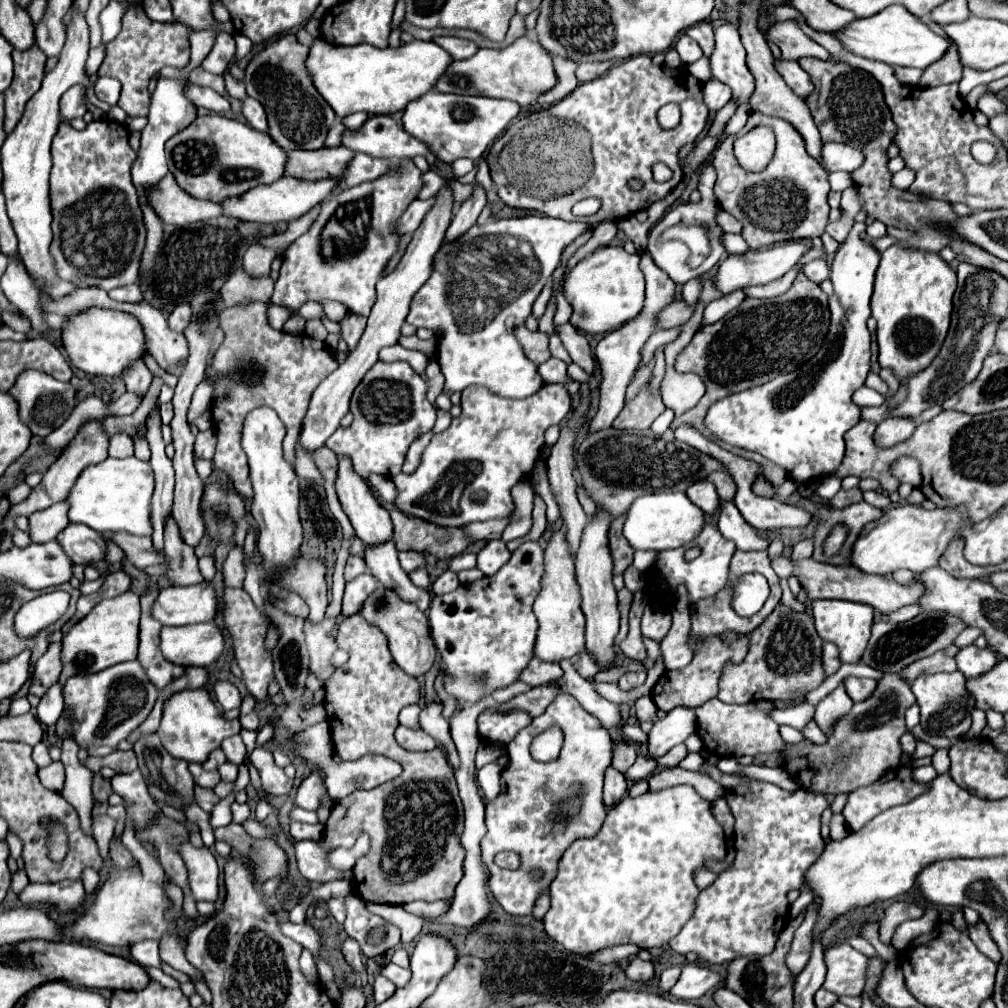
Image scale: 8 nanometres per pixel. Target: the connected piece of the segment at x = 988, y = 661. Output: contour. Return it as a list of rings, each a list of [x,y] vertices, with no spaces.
[[[966,646],[956,654],[956,662],[958,662],[958,670],[966,676],[966,678],[976,678],[982,676],[984,672],[988,672],[990,668],[994,668],[994,664],[998,664],[998,654],[990,648],[976,648]]]

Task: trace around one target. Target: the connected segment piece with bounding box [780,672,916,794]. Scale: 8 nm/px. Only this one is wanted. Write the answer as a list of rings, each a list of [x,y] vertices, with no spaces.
[[[882,672],[882,678],[878,680],[872,696],[868,696],[864,702],[854,704],[850,714],[840,718],[826,744],[816,746],[808,740],[796,746],[788,744],[780,764],[804,790],[842,794],[852,792],[860,786],[868,786],[888,770],[898,768],[900,736],[906,732],[904,712],[912,704],[916,704],[916,696],[912,696],[908,680],[904,680],[896,672]]]

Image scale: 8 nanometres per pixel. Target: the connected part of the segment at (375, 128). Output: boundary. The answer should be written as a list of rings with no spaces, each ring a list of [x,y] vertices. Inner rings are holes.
[[[370,116],[360,130],[346,130],[342,144],[354,152],[364,152],[374,158],[412,160],[414,156],[428,156],[424,142],[412,138],[396,124],[392,116]]]

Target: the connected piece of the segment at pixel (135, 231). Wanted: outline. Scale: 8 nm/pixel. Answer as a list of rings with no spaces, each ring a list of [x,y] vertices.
[[[92,120],[84,130],[76,130],[70,124],[60,124],[52,142],[52,232],[54,240],[50,252],[56,260],[58,276],[72,280],[82,288],[112,290],[138,280],[140,250],[144,248],[144,224],[138,204],[136,188],[130,182],[130,166],[136,160],[136,152],[128,144],[128,130],[114,120]]]

